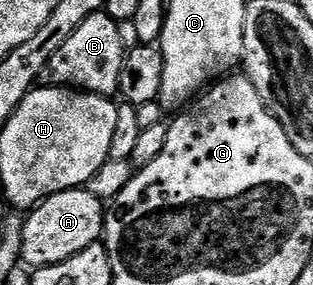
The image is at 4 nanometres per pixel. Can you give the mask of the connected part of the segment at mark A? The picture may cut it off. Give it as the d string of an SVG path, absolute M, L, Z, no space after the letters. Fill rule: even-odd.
M86 189L54 193L43 203L31 208L30 214L25 218L22 249L20 250L21 260L25 264L28 262L29 268L35 269L46 265L58 265L58 261L66 261L66 257L74 257L74 253L82 253L82 249L86 249L91 243L101 242L105 214L105 200L94 197L94 193L90 193Z

